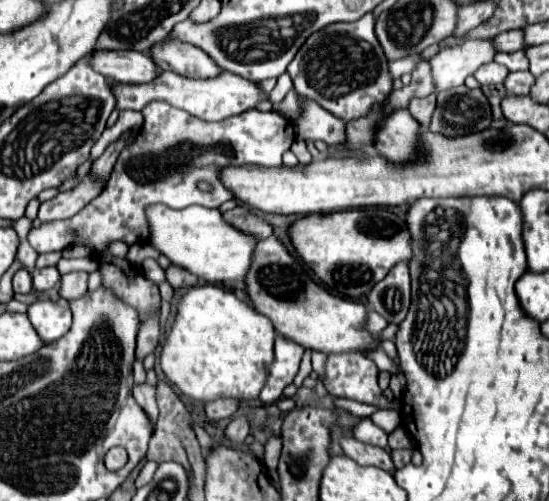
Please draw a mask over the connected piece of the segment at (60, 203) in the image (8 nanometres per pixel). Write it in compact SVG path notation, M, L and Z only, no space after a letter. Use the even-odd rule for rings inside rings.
M89 176L81 180L77 188L71 192L61 192L55 198L43 202L39 206L39 220L41 222L53 222L53 220L67 220L75 216L79 210L83 210L95 196L99 196L103 190L103 184L93 182Z

